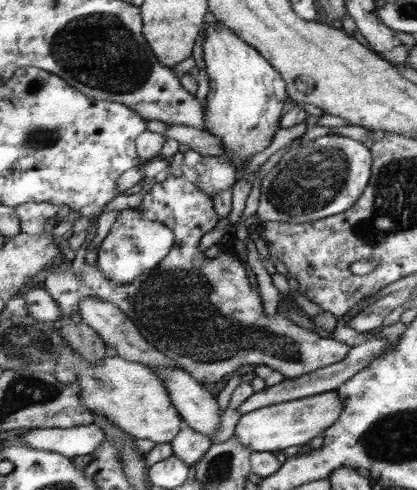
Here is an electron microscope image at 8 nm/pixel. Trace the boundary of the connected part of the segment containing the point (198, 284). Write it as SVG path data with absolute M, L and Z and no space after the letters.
M173 174L169 175L163 182L155 183L151 190L147 191L147 193L143 195L143 201L137 210L141 213L143 219L161 221L172 230L174 237L177 238L177 242L174 244L174 247L171 247L170 254L167 255L161 263L159 263L158 267L152 268L151 271L143 273L142 276L138 276L137 279L132 280L127 284L117 284L114 280L111 280L110 277L107 277L105 273L101 271L96 262L95 265L85 265L83 275L80 277L75 275L71 269L69 271L56 271L53 273L47 273L47 278L43 284L43 287L56 300L57 306L59 306L60 310L60 317L56 321L52 322L55 325L55 328L61 328L63 324L67 324L71 321L69 319L70 316L74 312L79 312L79 303L81 302L81 299L85 298L86 296L96 296L105 302L110 302L111 304L118 306L125 314L128 314L129 318L134 320L135 326L137 326L139 332L141 332L141 334L145 337L145 340L149 341L149 344L152 344L157 350L159 350L159 352L163 352L163 354L166 354L169 358L172 358L179 367L186 369L186 371L195 380L198 380L202 383L217 382L225 379L227 374L231 375L235 373L242 364L265 364L265 366L279 371L287 379L295 378L301 375L309 374L314 370L321 369L323 367L329 366L330 364L338 363L347 356L347 353L349 350L351 350L352 346L337 341L337 339L334 337L321 337L314 331L302 328L294 321L291 321L291 319L287 319L285 313L283 316L281 316L281 314L275 314L275 316L267 318L267 316L263 314L263 306L261 306L261 298L259 298L257 290L255 290L255 288L251 288L251 284L249 284L245 262L239 257L233 256L233 254L218 254L213 259L205 257L204 252L202 252L201 249L202 238L207 234L207 232L214 230L215 224L219 222L219 218L217 218L217 214L215 214L215 210L213 210L213 204L211 204L211 200L207 198L207 193L203 192L201 188L197 188L197 186L195 186L195 184L193 184L191 181L183 176L175 177Z

